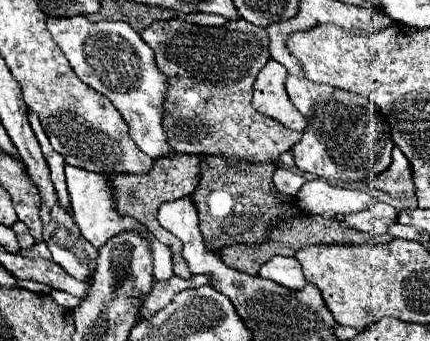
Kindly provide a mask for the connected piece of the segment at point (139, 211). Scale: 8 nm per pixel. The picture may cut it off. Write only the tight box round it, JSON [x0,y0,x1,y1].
[111,155,201,279]

